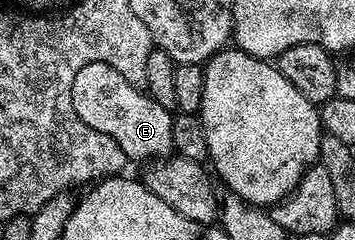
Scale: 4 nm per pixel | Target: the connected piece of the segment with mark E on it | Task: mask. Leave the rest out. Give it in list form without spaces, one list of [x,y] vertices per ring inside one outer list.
[[[95,62],[78,71],[72,85],[72,103],[74,112],[78,112],[78,120],[113,138],[129,160],[163,160],[173,153],[173,111],[158,104],[158,100],[150,97],[141,87],[129,84],[126,76],[110,64]]]

